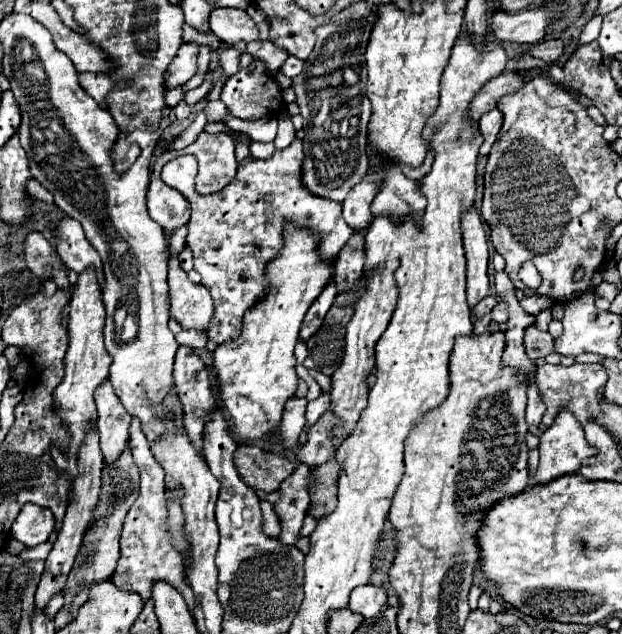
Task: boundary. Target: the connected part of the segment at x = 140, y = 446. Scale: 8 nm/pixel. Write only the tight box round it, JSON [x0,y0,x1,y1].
[113,419,195,611]

